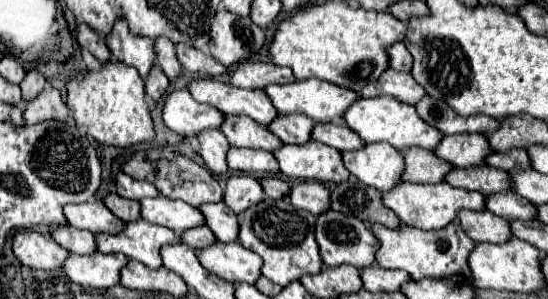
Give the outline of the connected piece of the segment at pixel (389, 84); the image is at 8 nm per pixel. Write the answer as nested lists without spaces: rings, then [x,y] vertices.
[[[386,69],[386,73],[382,73],[378,81],[362,89],[362,97],[378,97],[378,95],[390,95],[402,103],[414,105],[420,97],[426,95],[426,91],[414,81],[410,73],[398,73],[394,69]]]

